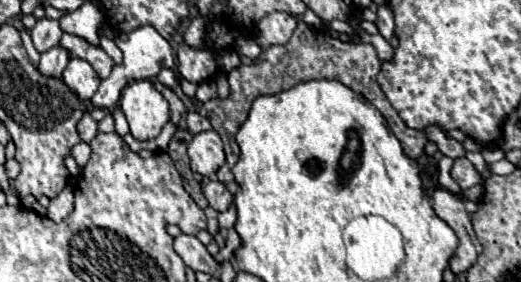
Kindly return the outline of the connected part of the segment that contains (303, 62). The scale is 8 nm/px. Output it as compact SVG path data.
M296 28L292 40L286 46L274 46L274 48L262 50L262 54L250 66L240 64L238 68L230 70L228 72L230 96L226 100L220 100L220 98L208 100L206 104L202 104L200 114L204 118L208 118L212 128L222 136L226 162L232 168L238 162L238 152L240 152L236 140L232 140L232 138L236 136L238 128L244 124L248 110L258 96L280 94L284 90L290 90L292 86L296 86L298 82L308 82L308 80L318 80L318 78L338 80L344 86L348 86L350 90L362 94L370 104L374 104L378 108L378 112L386 118L394 136L400 140L404 154L408 158L418 158L424 152L428 138L424 132L414 132L412 128L406 128L406 124L402 124L402 120L398 120L398 112L394 112L394 108L390 106L390 102L386 100L386 96L382 96L382 90L378 88L378 82L376 82L378 68L380 68L380 60L378 60L376 48L372 44L340 42L330 36L312 36L310 28Z

